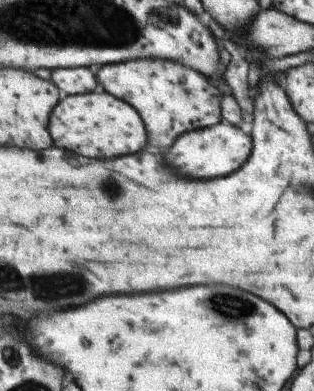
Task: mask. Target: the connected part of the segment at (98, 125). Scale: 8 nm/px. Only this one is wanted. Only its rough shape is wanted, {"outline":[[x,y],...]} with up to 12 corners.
{"outline":[[96,89],[66,95],[47,122],[54,146],[88,158],[134,154],[140,115]]}

